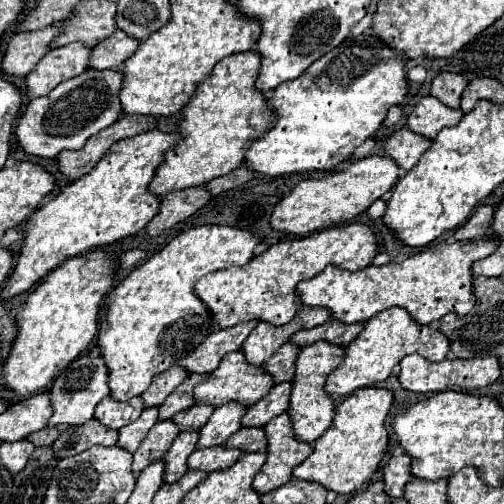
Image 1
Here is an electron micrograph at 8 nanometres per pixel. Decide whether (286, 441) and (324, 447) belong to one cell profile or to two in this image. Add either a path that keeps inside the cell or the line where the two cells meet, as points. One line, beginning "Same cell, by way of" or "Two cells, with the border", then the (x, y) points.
Two cells, with the border (293, 478), (294, 467), (300, 465), (302, 461), (305, 461), (313, 453), (313, 444)

